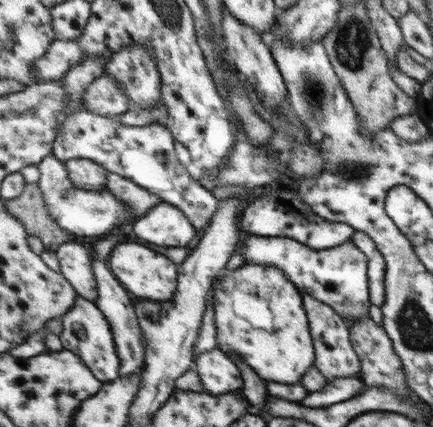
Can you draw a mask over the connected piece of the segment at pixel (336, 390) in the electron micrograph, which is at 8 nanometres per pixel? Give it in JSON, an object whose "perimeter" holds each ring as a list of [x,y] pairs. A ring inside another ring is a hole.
{"perimeter":[[[346,377],[346,379],[332,379],[327,381],[319,391],[308,393],[297,404],[312,409],[328,408],[333,403],[340,403],[351,397],[355,397],[364,391],[365,387],[358,377]]]}

